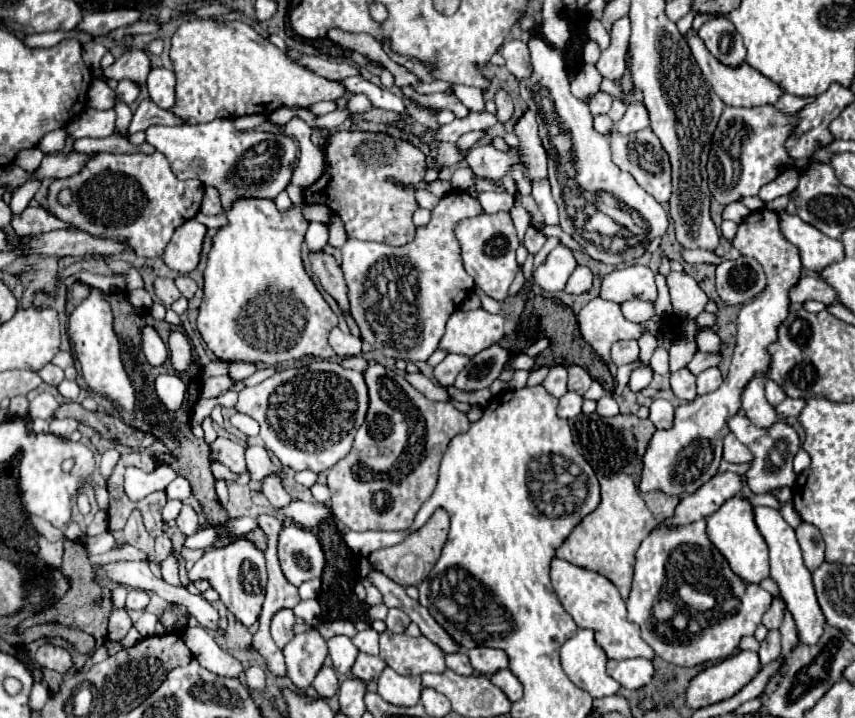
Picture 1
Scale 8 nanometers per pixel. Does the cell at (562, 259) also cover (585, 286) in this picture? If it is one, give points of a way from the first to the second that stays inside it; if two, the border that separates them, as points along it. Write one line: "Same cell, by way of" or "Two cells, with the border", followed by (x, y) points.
Two cells, with the border (564, 290), (567, 280), (571, 275), (571, 272), (575, 270), (575, 268), (580, 263)

